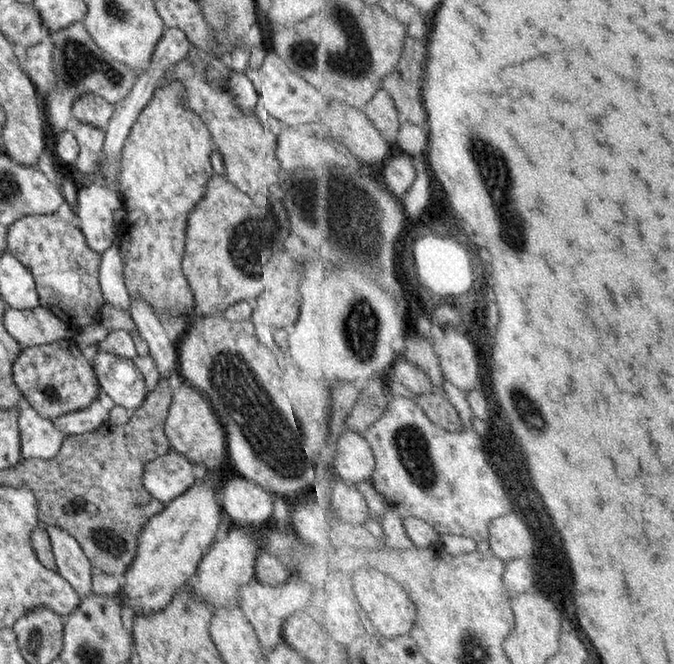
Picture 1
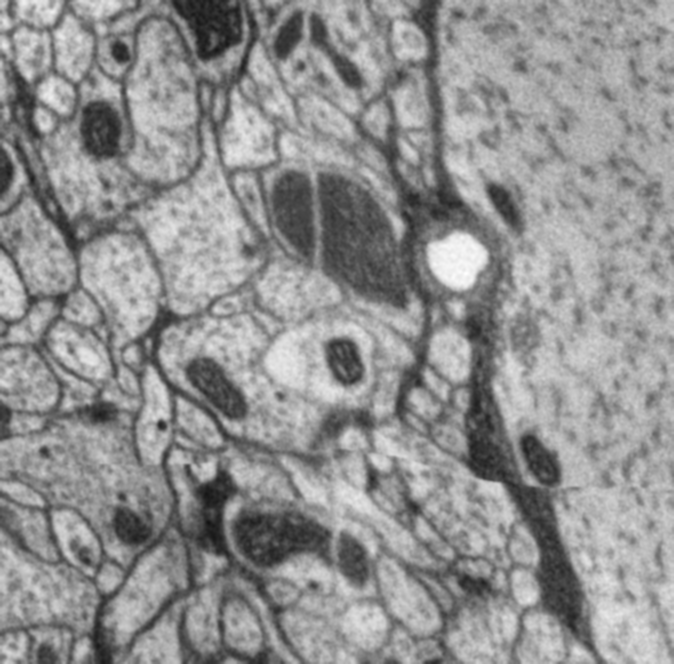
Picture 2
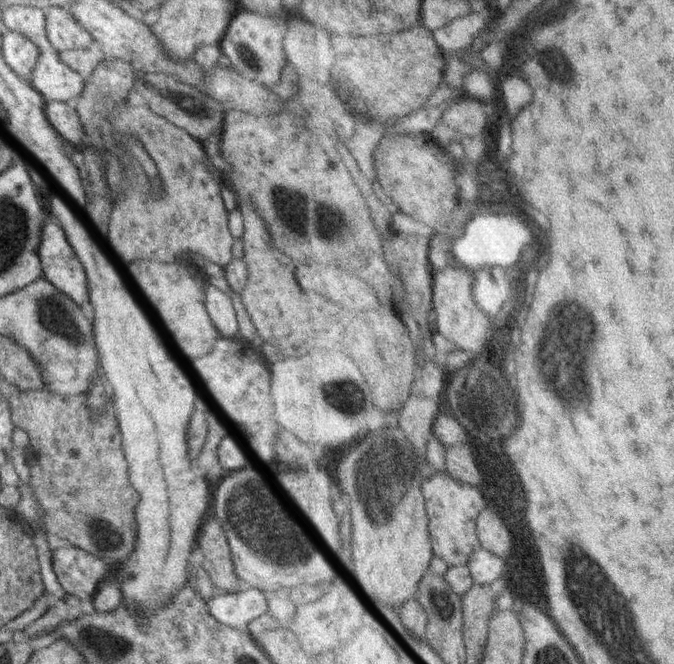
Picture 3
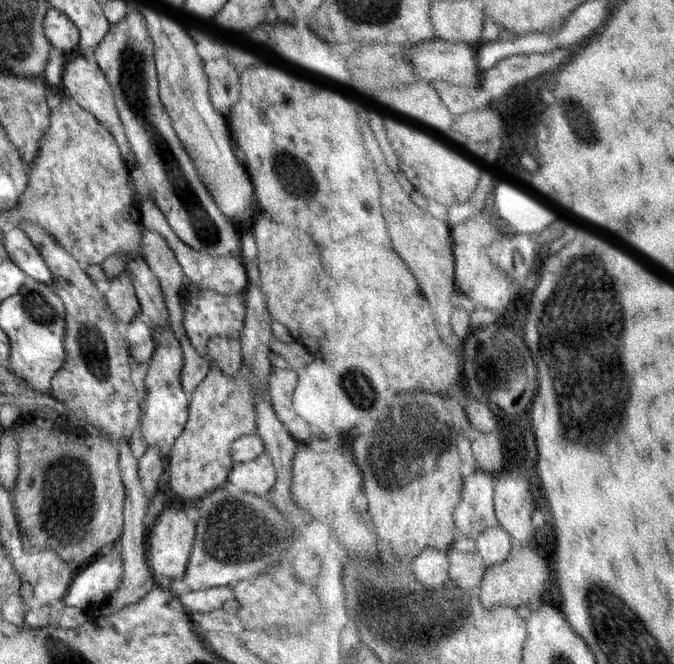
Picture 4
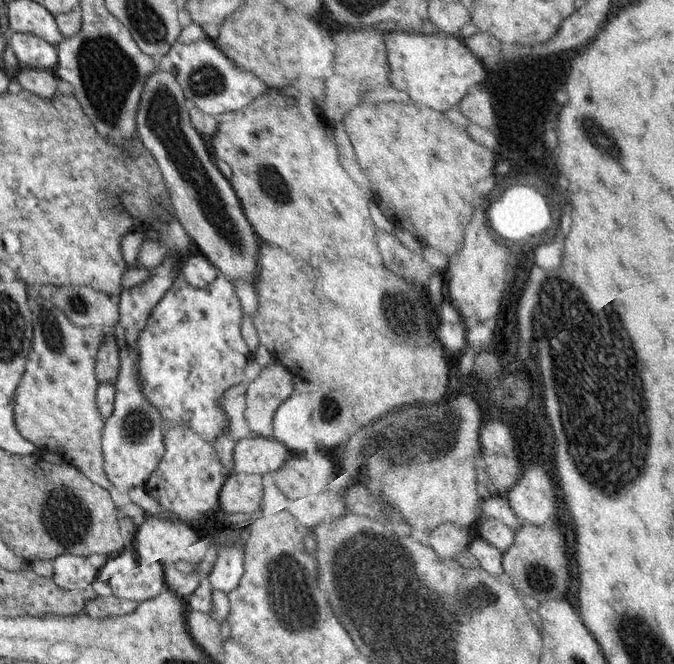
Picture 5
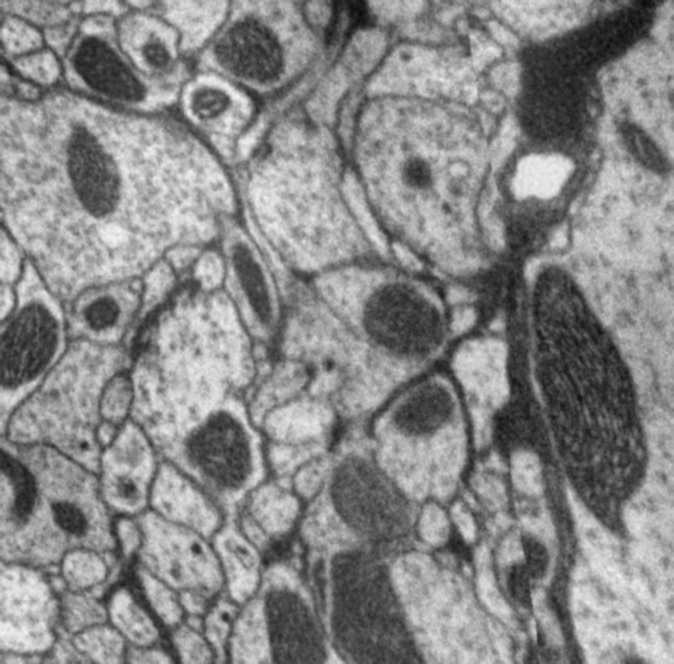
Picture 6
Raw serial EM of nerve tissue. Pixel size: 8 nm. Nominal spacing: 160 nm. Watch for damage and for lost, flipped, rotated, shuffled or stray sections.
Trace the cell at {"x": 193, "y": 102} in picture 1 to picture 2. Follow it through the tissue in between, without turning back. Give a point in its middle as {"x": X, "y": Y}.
{"x": 247, "y": 187}

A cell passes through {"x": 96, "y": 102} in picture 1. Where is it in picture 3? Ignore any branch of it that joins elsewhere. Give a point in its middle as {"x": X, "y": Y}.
{"x": 62, "y": 31}

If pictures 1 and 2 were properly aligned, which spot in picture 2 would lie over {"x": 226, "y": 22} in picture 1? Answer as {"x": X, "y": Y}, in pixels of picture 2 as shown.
{"x": 215, "y": 7}

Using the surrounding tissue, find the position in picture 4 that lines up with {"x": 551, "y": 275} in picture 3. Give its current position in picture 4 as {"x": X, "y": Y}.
{"x": 570, "y": 250}

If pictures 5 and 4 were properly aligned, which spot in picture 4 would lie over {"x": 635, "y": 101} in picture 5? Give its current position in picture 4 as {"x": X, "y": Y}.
{"x": 645, "y": 119}

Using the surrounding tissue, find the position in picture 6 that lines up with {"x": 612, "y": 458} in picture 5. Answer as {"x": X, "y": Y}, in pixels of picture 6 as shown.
{"x": 598, "y": 461}

